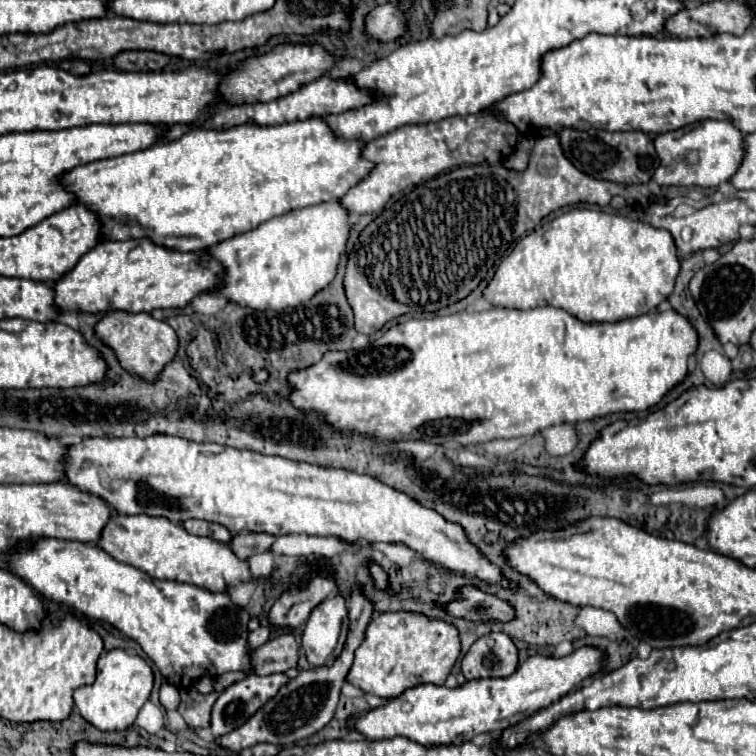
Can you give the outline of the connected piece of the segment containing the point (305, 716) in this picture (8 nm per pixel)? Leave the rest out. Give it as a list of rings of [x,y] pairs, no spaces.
[[[356,589],[352,593],[348,605],[350,605],[350,609],[348,609],[348,619],[350,619],[348,639],[346,639],[344,651],[334,661],[334,665],[298,671],[298,677],[290,679],[284,687],[280,687],[280,691],[272,699],[268,699],[244,725],[222,735],[220,737],[222,747],[226,747],[234,753],[240,753],[242,749],[252,747],[252,745],[262,743],[262,741],[274,743],[274,745],[290,745],[290,743],[296,743],[300,739],[306,739],[306,737],[318,733],[334,717],[338,697],[340,697],[340,687],[342,687],[342,683],[350,671],[354,651],[362,643],[364,631],[366,631],[368,621],[372,617],[372,603],[362,595],[360,589]]]

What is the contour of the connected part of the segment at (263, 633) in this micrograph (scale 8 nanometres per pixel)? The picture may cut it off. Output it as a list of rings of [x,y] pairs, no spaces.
[[[258,627],[256,631],[252,631],[248,635],[248,649],[256,649],[264,645],[268,641],[268,635],[270,635],[270,627]]]

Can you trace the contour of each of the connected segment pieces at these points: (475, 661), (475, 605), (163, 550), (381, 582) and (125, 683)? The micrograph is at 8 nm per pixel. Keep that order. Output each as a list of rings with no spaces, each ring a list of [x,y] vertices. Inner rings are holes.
[[[488,633],[468,649],[462,659],[462,675],[466,679],[510,677],[518,667],[518,649],[504,633]]]
[[[464,585],[458,591],[458,597],[450,603],[442,605],[448,615],[462,617],[466,621],[482,621],[482,623],[506,623],[512,621],[516,611],[514,607],[490,593],[484,593],[480,587]]]
[[[114,513],[102,529],[96,545],[116,561],[128,563],[148,573],[150,577],[200,585],[208,591],[222,593],[234,585],[240,585],[240,581],[244,583],[252,579],[248,563],[238,559],[228,549],[228,545],[212,541],[208,537],[190,535],[180,523],[172,523],[166,517]]]
[[[370,561],[368,563],[368,569],[370,569],[370,575],[372,575],[372,579],[374,579],[374,585],[376,585],[376,589],[382,589],[382,591],[388,591],[388,587],[390,587],[390,579],[388,579],[388,573],[378,565],[378,563],[374,563],[374,561]]]
[[[112,649],[100,655],[96,663],[96,681],[74,691],[74,707],[88,723],[100,731],[124,731],[132,727],[138,711],[148,701],[152,683],[152,669],[142,657],[130,655],[124,649]]]

